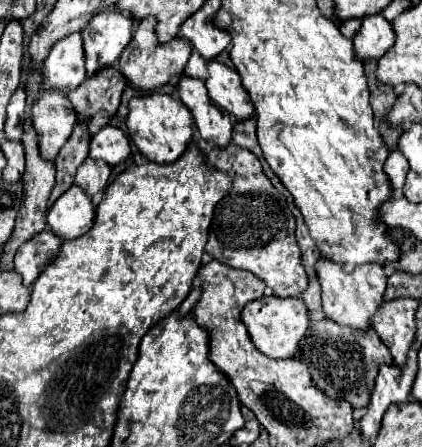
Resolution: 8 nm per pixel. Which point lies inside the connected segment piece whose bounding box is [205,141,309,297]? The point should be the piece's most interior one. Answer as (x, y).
(253, 228)

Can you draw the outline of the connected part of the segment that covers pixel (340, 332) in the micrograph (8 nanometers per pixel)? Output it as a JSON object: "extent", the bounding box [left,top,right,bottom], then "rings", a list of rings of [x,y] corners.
{"extent":[301,319,393,407],"rings":[[[331,319],[311,323],[305,339],[301,341],[301,359],[309,365],[313,383],[321,391],[325,391],[329,397],[345,399],[353,407],[369,405],[377,377],[377,367],[383,363],[393,363],[389,349],[381,343],[379,335],[373,329],[361,333],[351,327],[341,327]]]}

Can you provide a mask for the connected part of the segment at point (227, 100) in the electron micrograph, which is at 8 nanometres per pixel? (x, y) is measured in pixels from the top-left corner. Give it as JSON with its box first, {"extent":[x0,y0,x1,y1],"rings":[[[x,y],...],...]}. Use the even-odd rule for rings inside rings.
{"extent":[205,59,255,121],"rings":[[[217,59],[207,61],[207,71],[209,71],[209,77],[205,85],[207,85],[209,97],[219,107],[227,109],[235,119],[241,119],[241,121],[249,119],[255,113],[255,109],[237,71]]]}

